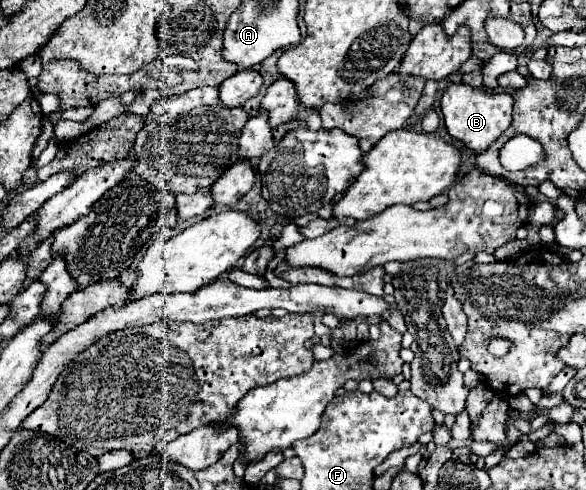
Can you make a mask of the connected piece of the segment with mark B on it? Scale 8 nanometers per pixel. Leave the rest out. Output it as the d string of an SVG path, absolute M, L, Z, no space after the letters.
M449 84L441 98L441 112L449 136L463 142L473 154L481 154L511 126L513 98L509 94L495 94L491 90L471 88L467 84Z

